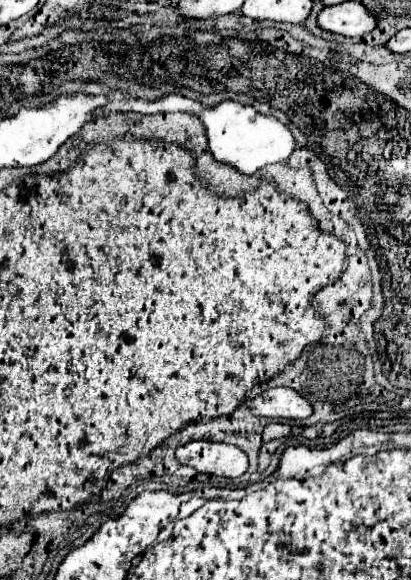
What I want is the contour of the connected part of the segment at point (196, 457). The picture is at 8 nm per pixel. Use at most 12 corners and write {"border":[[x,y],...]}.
{"border":[[195,440],[175,456],[185,466],[225,478],[249,468],[241,448]]}

